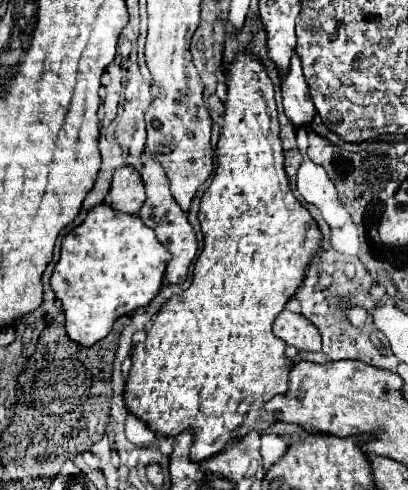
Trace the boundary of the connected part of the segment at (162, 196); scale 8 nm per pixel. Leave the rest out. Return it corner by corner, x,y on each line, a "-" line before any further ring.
145,155
145,165
143,165
143,171
141,171
141,179
143,179
143,185
145,185
145,191
147,191
147,199
145,199
143,207
139,209
139,217
147,227
151,227
157,233
157,239
171,253
171,261
169,261
167,273
165,273
167,281
169,283
183,283
187,279
189,265
191,265
191,261
197,253
197,247
199,247
195,231
193,231
191,223
187,221
187,213
183,209
179,209
179,205
175,203
175,199
169,191
169,181
163,173
163,167
159,163
155,163
149,155

